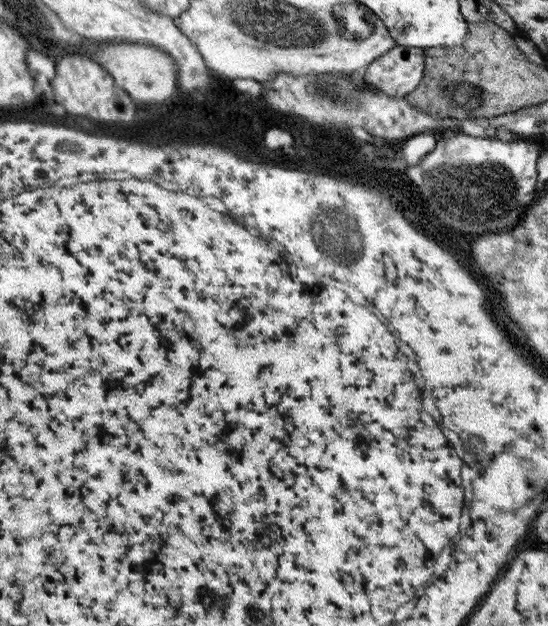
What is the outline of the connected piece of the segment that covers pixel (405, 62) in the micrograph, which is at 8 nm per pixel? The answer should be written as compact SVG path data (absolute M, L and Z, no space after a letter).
M397 45L367 65L363 80L387 96L405 96L423 78L423 48Z

